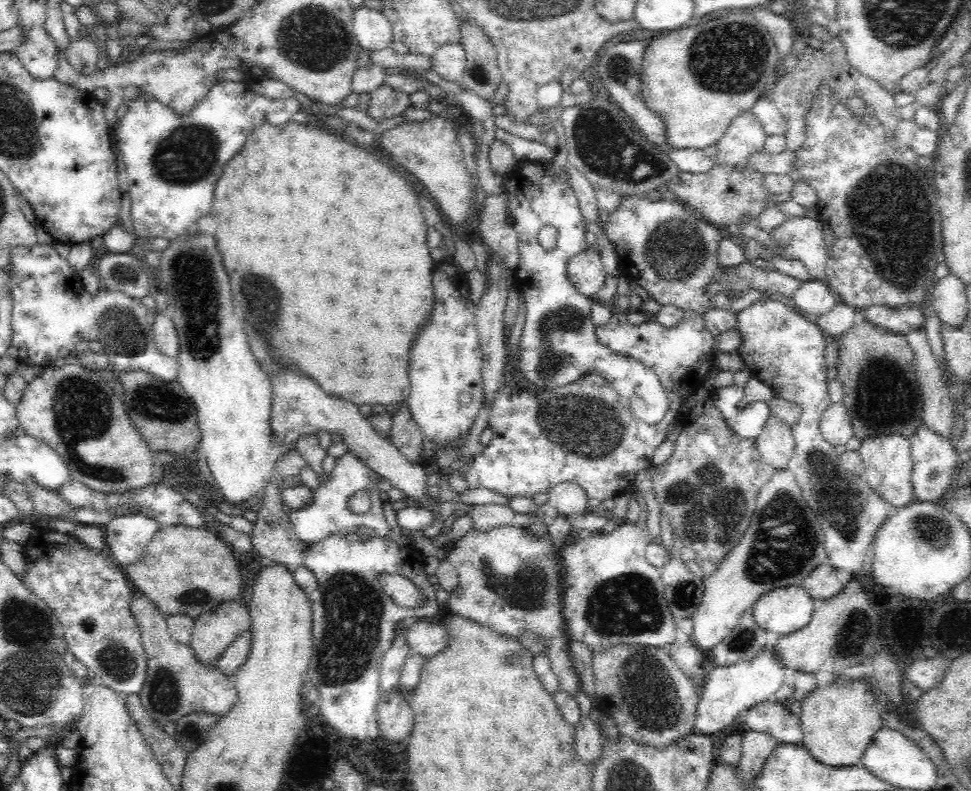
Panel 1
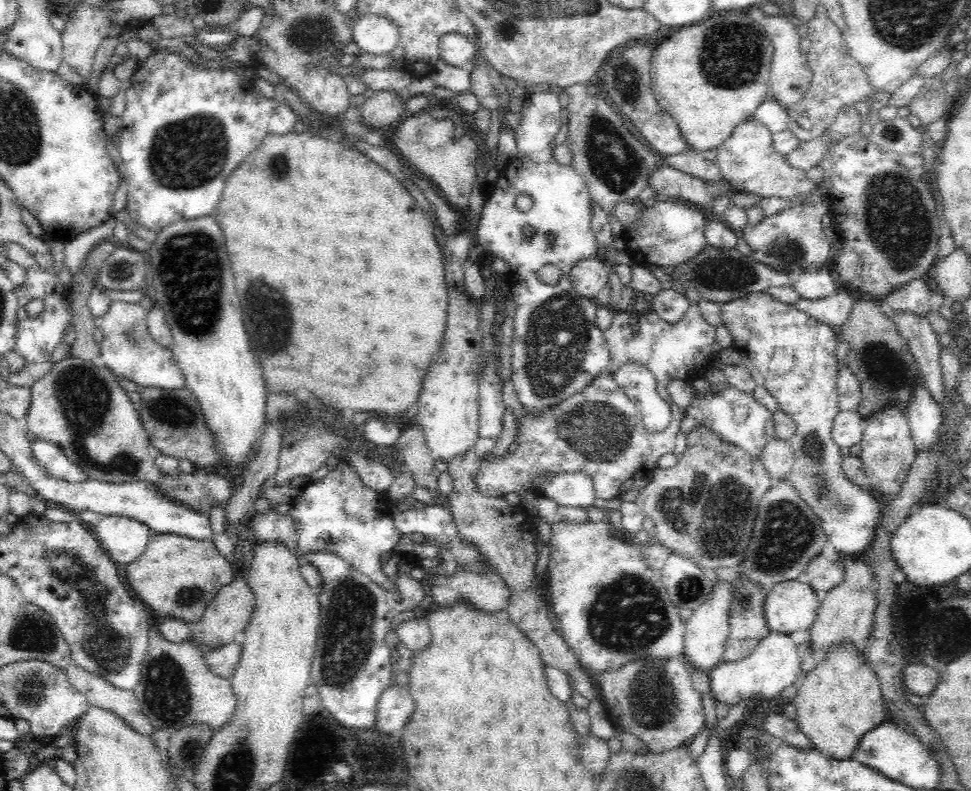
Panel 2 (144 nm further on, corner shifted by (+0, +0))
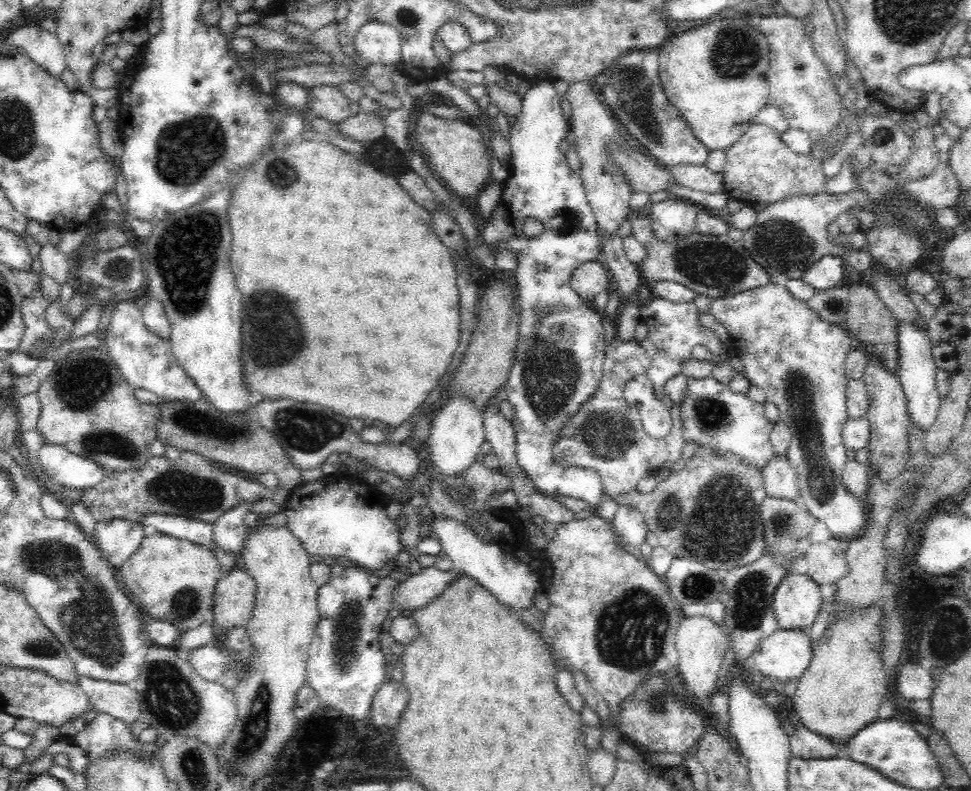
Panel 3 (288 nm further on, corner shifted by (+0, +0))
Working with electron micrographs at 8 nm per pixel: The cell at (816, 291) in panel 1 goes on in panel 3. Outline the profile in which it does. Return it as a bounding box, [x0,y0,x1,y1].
[802,254,846,290]

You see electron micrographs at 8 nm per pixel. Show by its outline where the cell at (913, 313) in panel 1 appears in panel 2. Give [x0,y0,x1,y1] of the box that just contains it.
[878,278,934,318]

